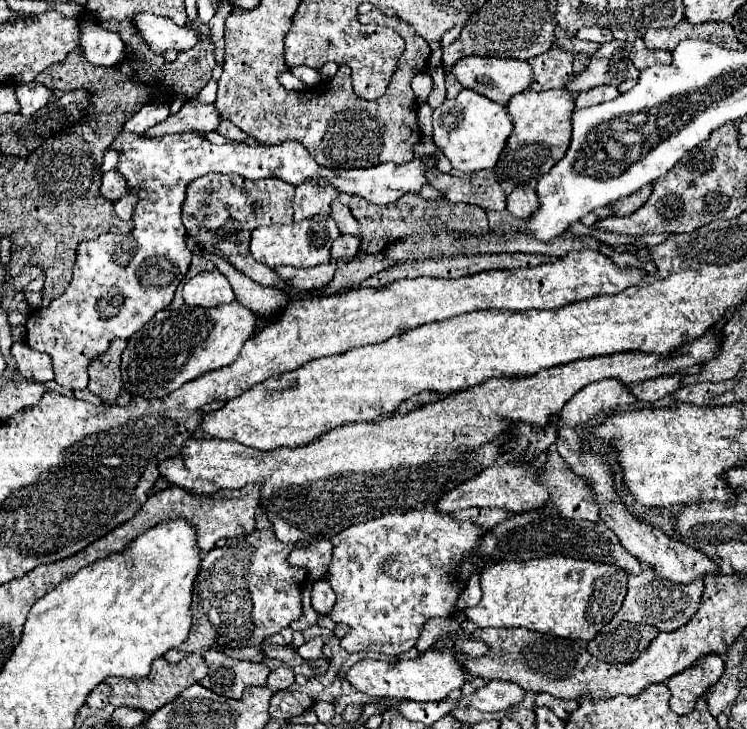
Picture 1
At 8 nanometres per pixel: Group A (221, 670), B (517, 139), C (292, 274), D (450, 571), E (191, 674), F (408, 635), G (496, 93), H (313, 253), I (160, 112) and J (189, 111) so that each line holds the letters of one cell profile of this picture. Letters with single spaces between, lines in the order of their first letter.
A
B
C
D F
E
G
H
I
J

